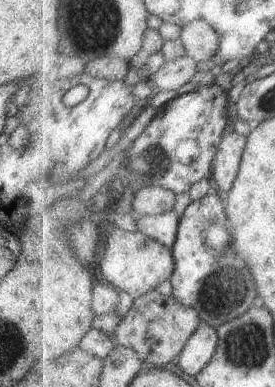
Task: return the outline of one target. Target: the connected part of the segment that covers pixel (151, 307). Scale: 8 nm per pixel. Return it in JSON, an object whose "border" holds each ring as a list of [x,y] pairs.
{"border":[[[151,290],[148,294],[137,298],[130,311],[121,319],[121,322],[115,328],[113,336],[117,345],[125,346],[126,348],[133,348],[139,352],[143,362],[152,363],[154,367],[167,366],[173,360],[180,359],[189,343],[189,340],[195,335],[195,332],[201,328],[201,316],[195,308],[186,306],[183,302],[174,296],[165,296],[159,290]]]}

